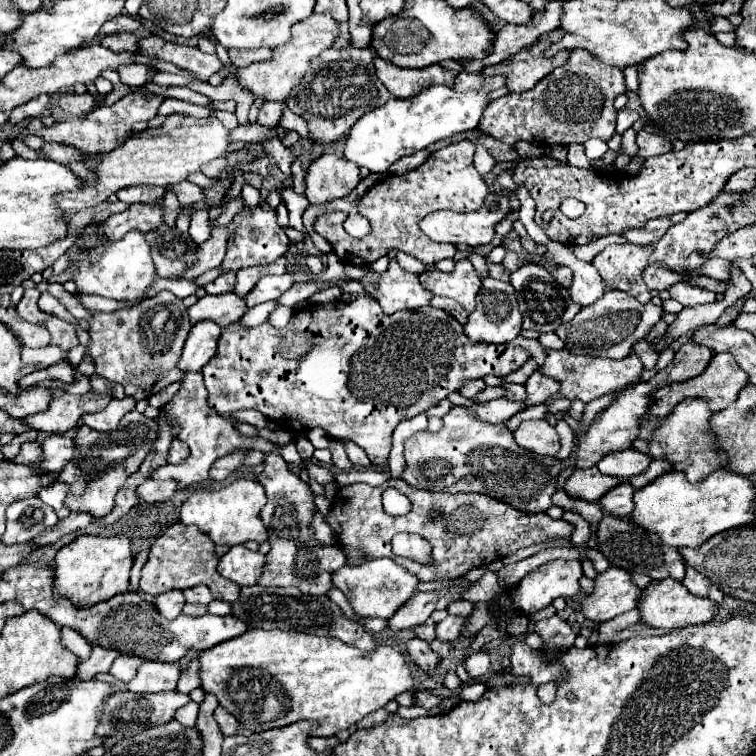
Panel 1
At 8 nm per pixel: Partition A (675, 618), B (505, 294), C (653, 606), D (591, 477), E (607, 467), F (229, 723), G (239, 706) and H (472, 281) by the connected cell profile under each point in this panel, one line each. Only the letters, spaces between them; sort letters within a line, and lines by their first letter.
A C
B
D
E
F
G
H

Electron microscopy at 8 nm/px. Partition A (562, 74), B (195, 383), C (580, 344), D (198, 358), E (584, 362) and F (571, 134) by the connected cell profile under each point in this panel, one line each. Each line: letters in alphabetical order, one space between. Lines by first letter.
A F
B
C
D
E

